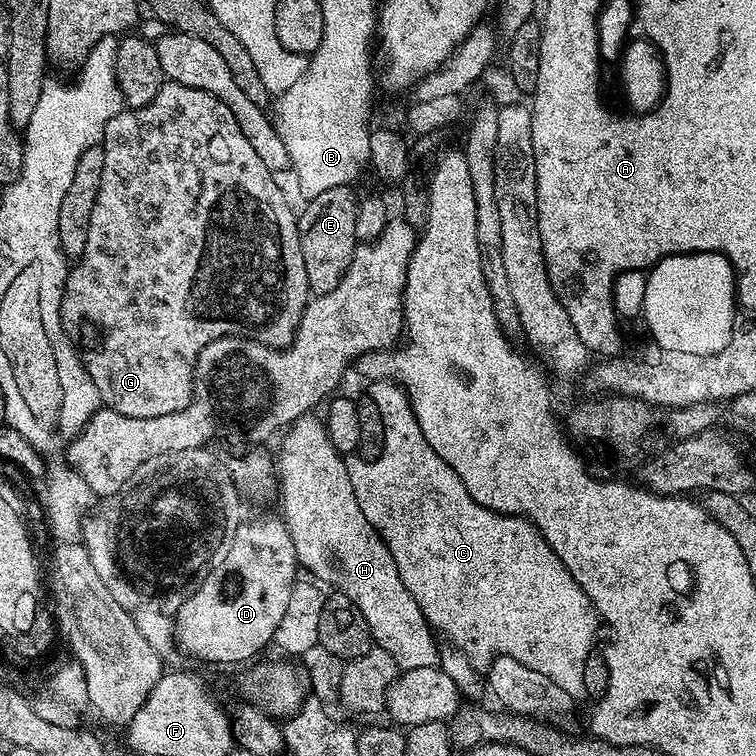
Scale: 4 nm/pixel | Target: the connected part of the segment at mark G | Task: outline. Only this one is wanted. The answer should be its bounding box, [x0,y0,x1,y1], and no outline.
[60,79,310,418]

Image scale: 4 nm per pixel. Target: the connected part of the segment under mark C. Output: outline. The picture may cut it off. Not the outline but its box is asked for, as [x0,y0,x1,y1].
[345,380,602,701]

